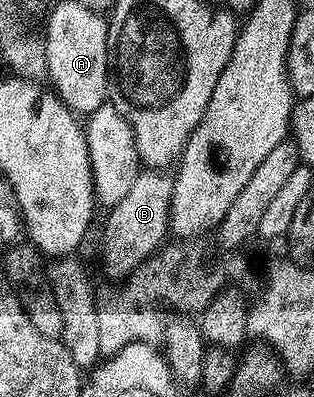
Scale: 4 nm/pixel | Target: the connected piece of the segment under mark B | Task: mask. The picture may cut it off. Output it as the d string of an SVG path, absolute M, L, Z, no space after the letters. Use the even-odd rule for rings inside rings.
M149 168L141 172L127 196L108 207L105 227L101 230L101 266L109 280L130 278L162 245L169 229L169 205L173 195L173 178ZM157 246L157 247L156 247Z

